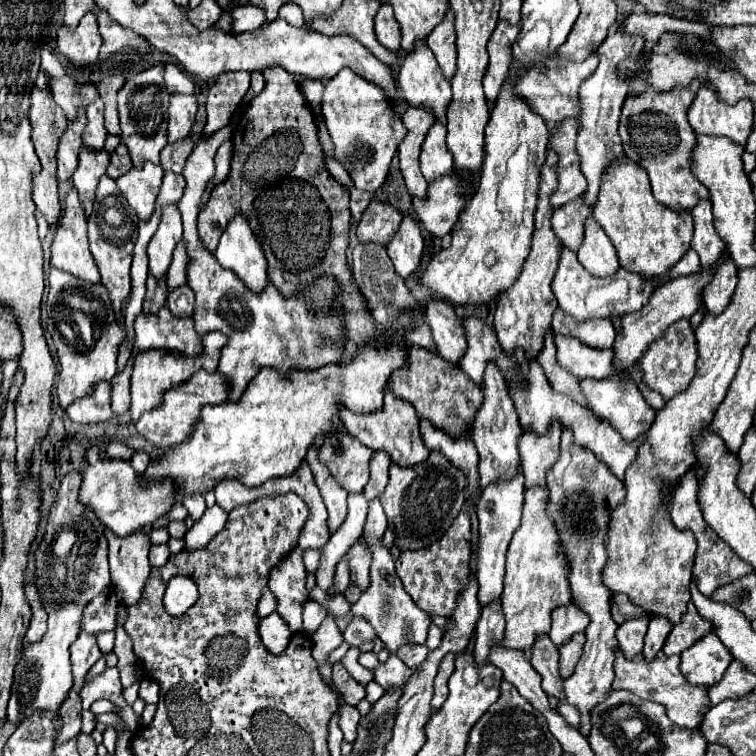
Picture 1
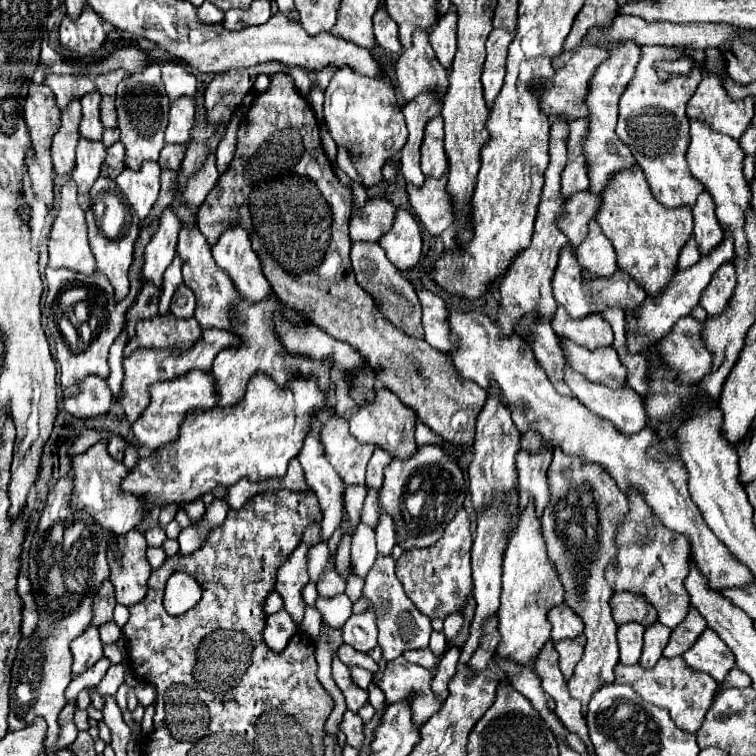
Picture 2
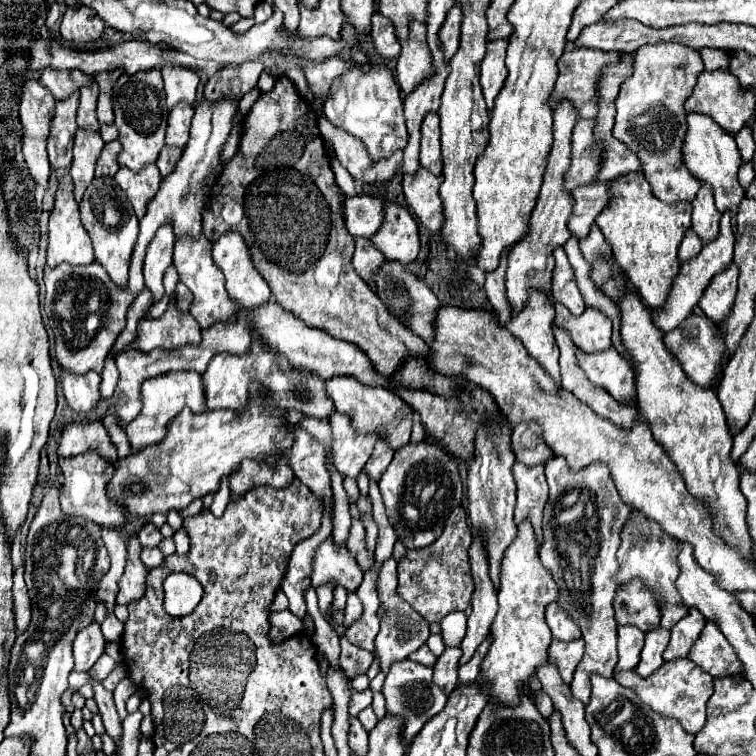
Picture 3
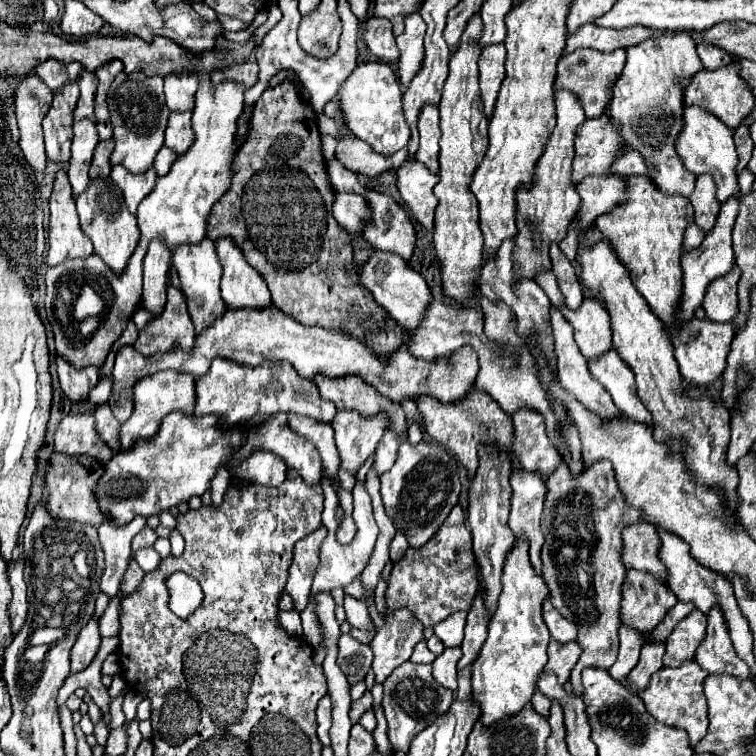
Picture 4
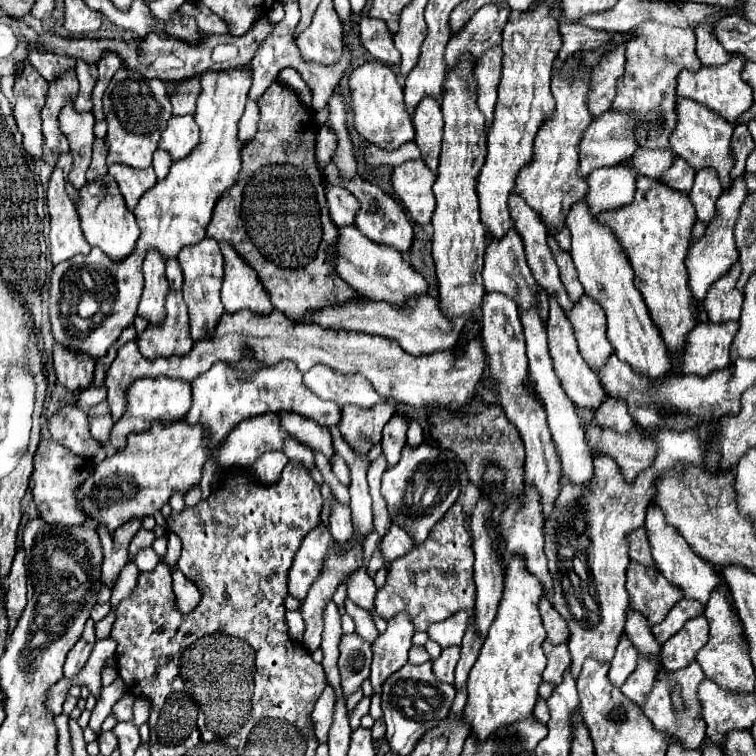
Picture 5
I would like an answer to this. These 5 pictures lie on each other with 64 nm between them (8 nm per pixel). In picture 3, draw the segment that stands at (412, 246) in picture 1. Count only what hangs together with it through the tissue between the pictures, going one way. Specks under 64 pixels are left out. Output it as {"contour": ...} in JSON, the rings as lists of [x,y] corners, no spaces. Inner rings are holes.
{"contour":[[[384,200],[384,220],[376,234],[370,236],[374,246],[386,254],[386,258],[400,260],[402,264],[412,262],[420,250],[418,226],[404,206]]]}

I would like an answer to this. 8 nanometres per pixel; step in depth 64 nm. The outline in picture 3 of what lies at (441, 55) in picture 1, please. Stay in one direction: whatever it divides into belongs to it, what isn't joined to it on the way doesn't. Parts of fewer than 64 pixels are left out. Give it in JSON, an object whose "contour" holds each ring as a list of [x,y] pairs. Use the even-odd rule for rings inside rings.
{"contour":[[[454,6],[448,16],[446,22],[440,28],[440,40],[442,40],[442,52],[446,62],[456,54],[458,44],[460,44],[460,24],[462,24],[462,6]]]}

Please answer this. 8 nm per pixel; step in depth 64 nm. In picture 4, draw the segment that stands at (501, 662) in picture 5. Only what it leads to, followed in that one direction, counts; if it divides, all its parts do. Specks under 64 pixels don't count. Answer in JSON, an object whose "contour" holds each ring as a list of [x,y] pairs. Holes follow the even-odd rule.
{"contour":[[[518,542],[506,556],[498,610],[490,620],[488,638],[480,656],[472,664],[472,702],[480,706],[478,722],[484,726],[492,726],[502,718],[520,714],[534,696],[538,676],[544,672],[548,660],[546,646],[550,634],[542,620],[542,602],[548,598],[548,592],[544,578],[534,574],[530,566],[528,542]]]}

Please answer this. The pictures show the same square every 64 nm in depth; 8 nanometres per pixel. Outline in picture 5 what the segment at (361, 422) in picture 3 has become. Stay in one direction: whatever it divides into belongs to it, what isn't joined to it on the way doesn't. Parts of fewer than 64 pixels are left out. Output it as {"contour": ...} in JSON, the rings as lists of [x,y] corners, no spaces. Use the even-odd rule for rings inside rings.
{"contour":[[[322,364],[312,366],[308,372],[304,372],[304,382],[316,396],[320,396],[322,400],[332,400],[338,406],[356,404],[370,408],[384,400],[360,374],[338,374],[330,370],[330,366]]]}

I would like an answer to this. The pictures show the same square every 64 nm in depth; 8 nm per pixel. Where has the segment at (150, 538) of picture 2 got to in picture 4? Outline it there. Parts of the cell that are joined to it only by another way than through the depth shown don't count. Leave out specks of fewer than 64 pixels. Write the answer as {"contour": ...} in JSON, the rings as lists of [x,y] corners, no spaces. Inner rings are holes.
{"contour":[[[144,526],[144,530],[132,540],[132,552],[140,550],[140,548],[148,548],[148,546],[152,546],[156,538],[158,538],[156,532],[154,532],[150,526]]]}

